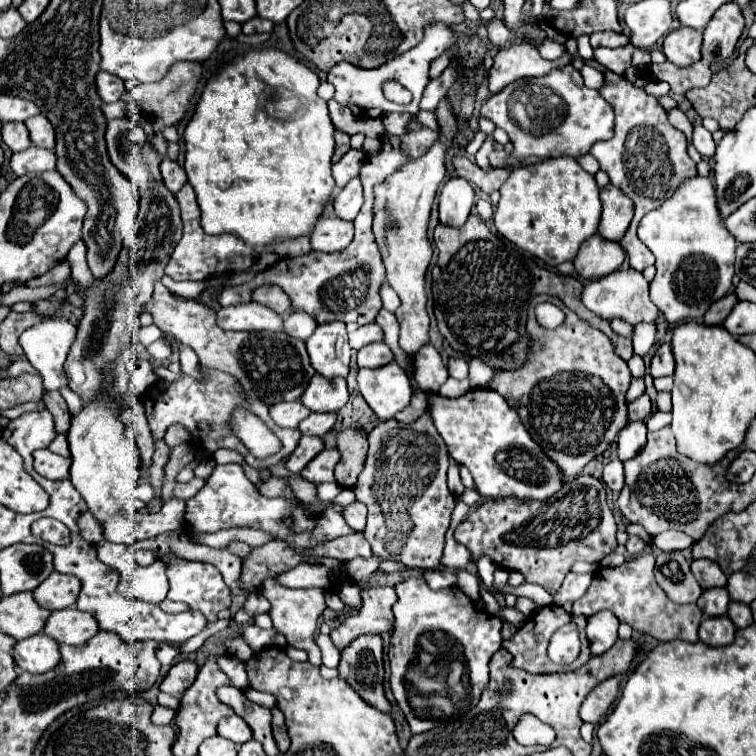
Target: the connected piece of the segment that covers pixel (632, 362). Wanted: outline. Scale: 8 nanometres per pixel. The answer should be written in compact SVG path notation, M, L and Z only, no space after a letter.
M634 354L634 356L628 360L628 368L630 368L631 374L640 376L640 378L647 372L647 368L644 366L644 360L642 360L638 354Z

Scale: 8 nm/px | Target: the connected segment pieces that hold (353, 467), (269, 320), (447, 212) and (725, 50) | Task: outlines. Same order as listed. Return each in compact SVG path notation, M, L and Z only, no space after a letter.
M354 426L342 430L338 436L338 452L340 452L340 462L336 464L336 480L344 488L352 488L356 482L356 476L360 474L364 466L364 454L368 450L366 436L360 434L360 430Z
M248 302L248 304L236 304L236 306L222 308L218 312L218 326L224 330L282 332L284 318L258 302Z
M450 178L440 190L440 222L460 228L474 204L474 190L464 178Z
M728 2L716 10L712 22L704 28L702 58L708 62L724 62L732 56L738 38L744 32L744 16L736 2Z

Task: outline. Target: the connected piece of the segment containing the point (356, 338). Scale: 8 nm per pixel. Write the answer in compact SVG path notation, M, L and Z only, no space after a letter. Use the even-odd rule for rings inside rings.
M372 322L372 324L360 326L356 332L350 334L350 346L352 346L352 350L360 350L360 348L366 346L366 344L382 342L382 338L384 338L382 328L380 328L376 322Z

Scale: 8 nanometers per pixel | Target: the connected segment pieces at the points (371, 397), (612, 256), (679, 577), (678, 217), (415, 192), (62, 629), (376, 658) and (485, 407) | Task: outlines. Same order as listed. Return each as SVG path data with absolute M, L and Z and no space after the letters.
M396 362L374 370L362 368L358 372L358 390L380 420L394 418L412 398L410 380Z
M594 234L580 246L580 250L574 258L574 266L576 266L576 274L580 278L598 280L598 278L608 276L614 270L618 270L622 266L624 258L626 258L626 254L618 246L618 242L610 242L610 240L602 238L600 234Z
M682 552L658 554L654 574L656 582L672 602L678 604L696 602L702 594L702 588L690 570L690 562L682 556Z
M694 176L682 180L668 202L640 220L638 238L656 256L656 276L650 282L650 298L668 322L702 318L708 306L730 290L736 240L716 210L714 184L710 178Z
M448 100L440 102L440 106L436 108L436 118L442 126L440 140L422 158L408 162L408 166L402 166L400 170L396 170L396 174L388 176L380 186L376 186L374 202L374 236L386 264L386 280L402 300L400 308L396 310L396 318L400 324L400 348L408 356L414 356L428 342L430 320L426 314L424 276L432 260L432 246L428 242L426 230L436 190L446 172L444 152L456 132L456 120Z
M64 608L50 612L46 626L42 630L46 636L54 638L58 644L78 646L84 644L98 632L96 620L88 612L80 612L76 608Z
M362 634L344 650L338 666L340 676L374 708L390 712L390 702L384 696L384 664L382 638L378 634Z
M476 388L466 392L460 398L444 398L440 394L430 394L428 396L430 402L430 414L434 420L434 426L438 430L438 434L442 436L442 440L446 442L446 448L450 452L450 456L466 466L478 486L478 492L486 498L522 498L522 500L546 500L548 496L552 496L556 490L560 490L564 478L560 478L560 472L556 470L556 466L552 466L552 462L548 462L548 458L544 458L544 452L536 446L536 442L532 442L532 438L528 438L528 432L524 430L518 414L506 406L504 398L500 394L496 394L494 390L488 388Z

